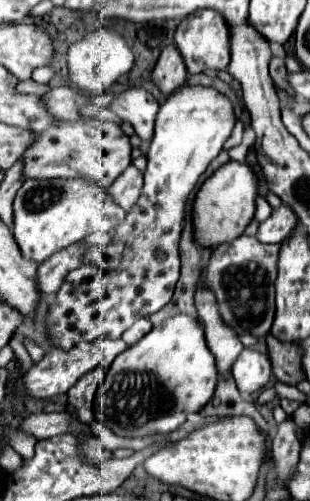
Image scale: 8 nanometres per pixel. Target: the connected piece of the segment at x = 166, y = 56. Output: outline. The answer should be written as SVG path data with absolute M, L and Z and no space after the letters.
M174 44L166 46L152 70L152 82L162 94L172 94L176 88L184 86L186 82L186 68L182 56L174 48Z

